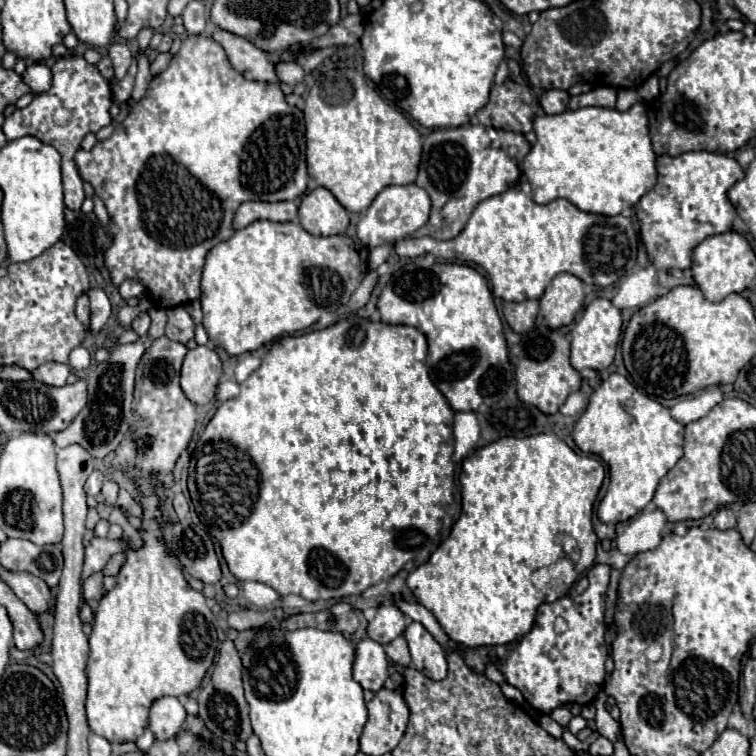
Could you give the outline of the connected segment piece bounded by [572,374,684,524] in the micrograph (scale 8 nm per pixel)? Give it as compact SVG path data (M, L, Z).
M610 374L610 378L608 378L598 390L594 390L594 394L590 396L590 404L588 404L588 408L584 410L584 414L578 418L572 436L574 436L576 446L578 446L582 452L586 452L586 454L596 454L596 456L600 456L600 458L608 464L608 468L610 468L610 484L608 484L608 490L606 490L604 498L602 498L600 504L598 504L598 518L600 518L602 522L612 522L612 524L616 524L616 522L626 522L626 520L630 520L632 516L636 516L636 514L638 514L638 512L652 500L652 496L654 496L654 492L656 492L656 486L658 486L660 478L662 478L662 476L664 476L664 474L666 474L666 472L668 472L668 470L682 458L684 426L678 424L678 422L670 416L670 410L668 410L668 408L664 408L657 399L648 398L646 392L640 392L640 389L635 387L628 378L624 378L624 376L620 376L620 374Z

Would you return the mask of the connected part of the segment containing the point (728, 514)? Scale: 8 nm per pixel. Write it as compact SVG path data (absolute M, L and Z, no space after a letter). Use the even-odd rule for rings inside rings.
M720 508L714 516L714 526L718 530L732 530L736 528L736 514L730 508Z

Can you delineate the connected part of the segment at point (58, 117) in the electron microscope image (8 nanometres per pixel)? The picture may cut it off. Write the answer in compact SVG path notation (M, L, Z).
M68 54L68 56L58 58L52 64L52 74L54 74L54 80L52 80L50 90L38 94L34 102L28 104L26 108L14 110L2 124L2 130L8 140L22 138L22 136L34 136L40 142L50 144L60 152L64 204L70 210L80 210L84 202L84 188L82 188L82 178L78 176L78 170L72 158L74 158L74 152L80 148L82 138L88 132L98 132L100 128L112 122L110 118L112 92L110 92L108 80L98 72L98 68L88 64L80 54Z

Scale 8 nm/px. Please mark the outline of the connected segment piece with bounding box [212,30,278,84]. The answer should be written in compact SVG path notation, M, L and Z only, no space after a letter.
M224 30L216 32L212 38L218 44L222 44L222 48L228 54L228 60L238 72L242 72L242 76L246 76L248 80L260 80L260 82L272 82L272 84L278 82L276 66L268 60L268 54L264 50Z

